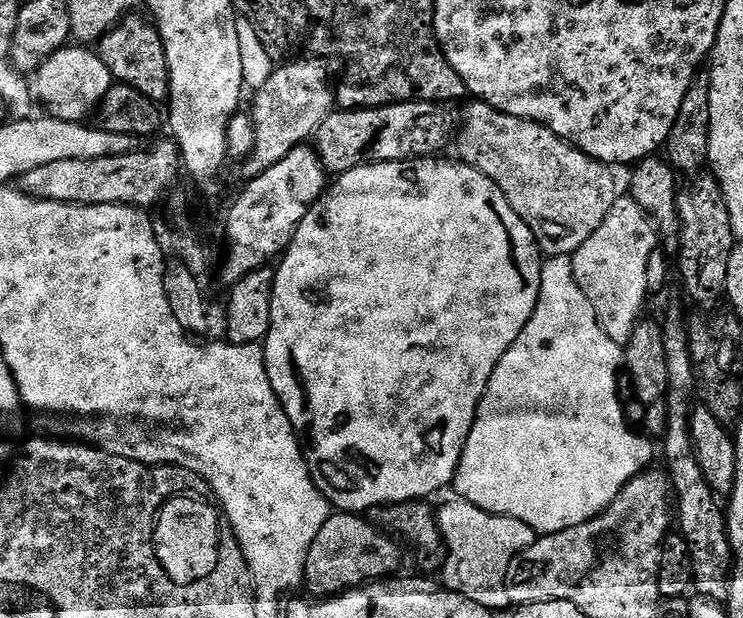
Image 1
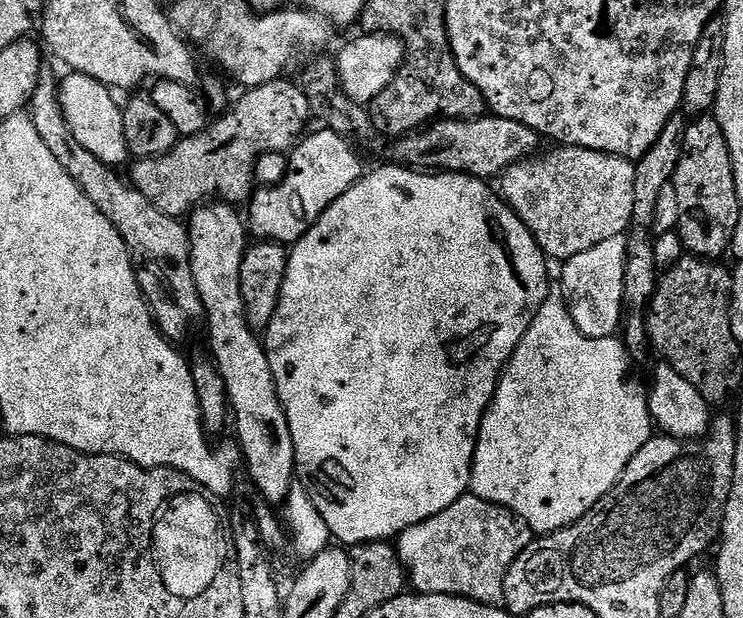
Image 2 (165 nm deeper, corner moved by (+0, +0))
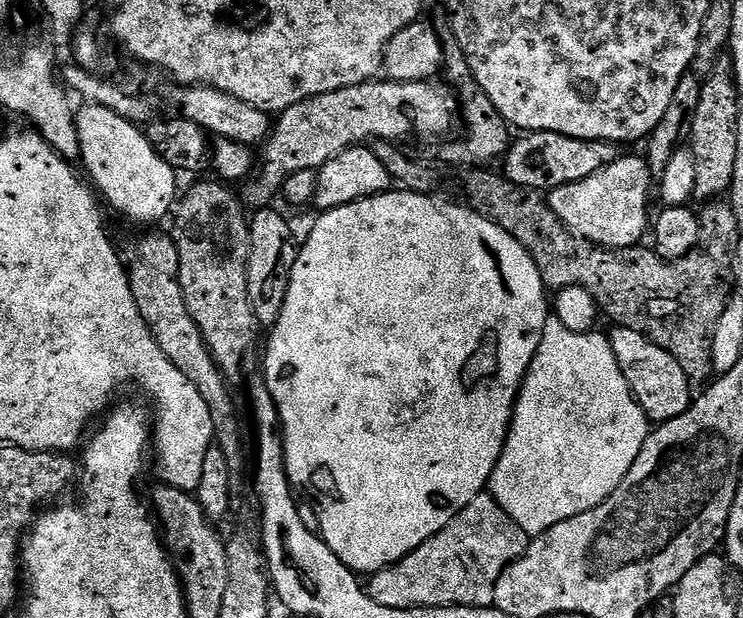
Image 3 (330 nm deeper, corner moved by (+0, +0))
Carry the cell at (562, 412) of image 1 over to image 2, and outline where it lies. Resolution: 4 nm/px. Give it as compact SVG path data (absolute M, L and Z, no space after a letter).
M549 294L545 298L534 322L530 322L530 330L526 330L522 342L518 342L514 354L501 372L494 398L482 418L482 426L476 439L476 453L472 459L471 495L482 498L491 504L510 509L514 515L525 520L531 526L533 533L551 534L579 522L616 485L618 478L626 470L630 458L634 458L634 454L638 454L638 450L642 450L642 446L646 446L646 442L654 435L652 415L648 409L648 397L643 391L639 392L634 385L628 384L628 356L630 357L630 352L621 341L621 345L618 341L619 339L616 338L595 340L589 336L584 336L578 330L578 326L574 326L574 318L564 302L563 295Z

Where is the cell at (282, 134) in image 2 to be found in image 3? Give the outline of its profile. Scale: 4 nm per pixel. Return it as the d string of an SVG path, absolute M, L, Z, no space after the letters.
M376 78L366 84L350 86L342 90L334 90L330 94L318 94L314 98L306 98L286 111L279 113L270 135L263 145L264 157L259 157L258 171L243 185L242 200L249 209L267 208L272 199L281 195L281 183L288 177L302 170L318 170L326 162L342 154L345 148L367 145L374 140L391 140L400 142L403 136L417 132L420 136L432 140L435 136L444 136L458 120L458 100L451 87L443 83L436 84L415 80L414 82L398 82L387 78Z

